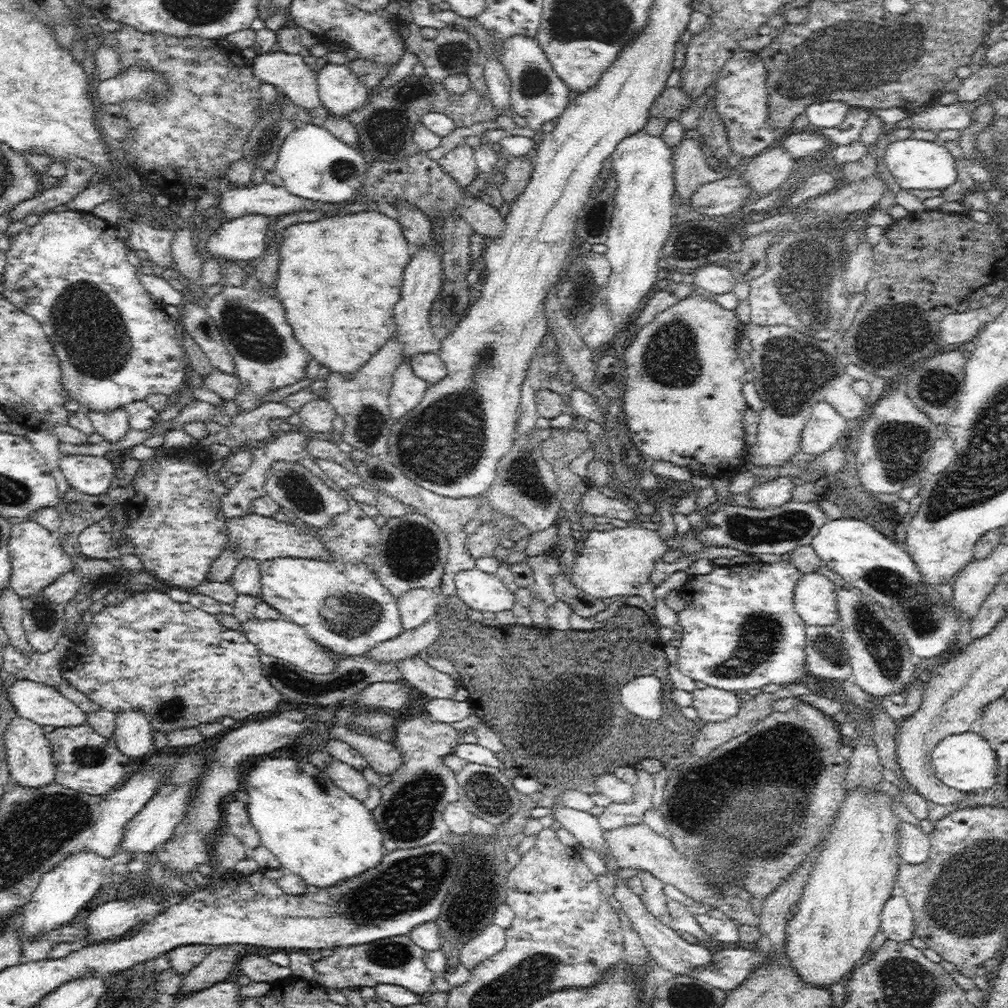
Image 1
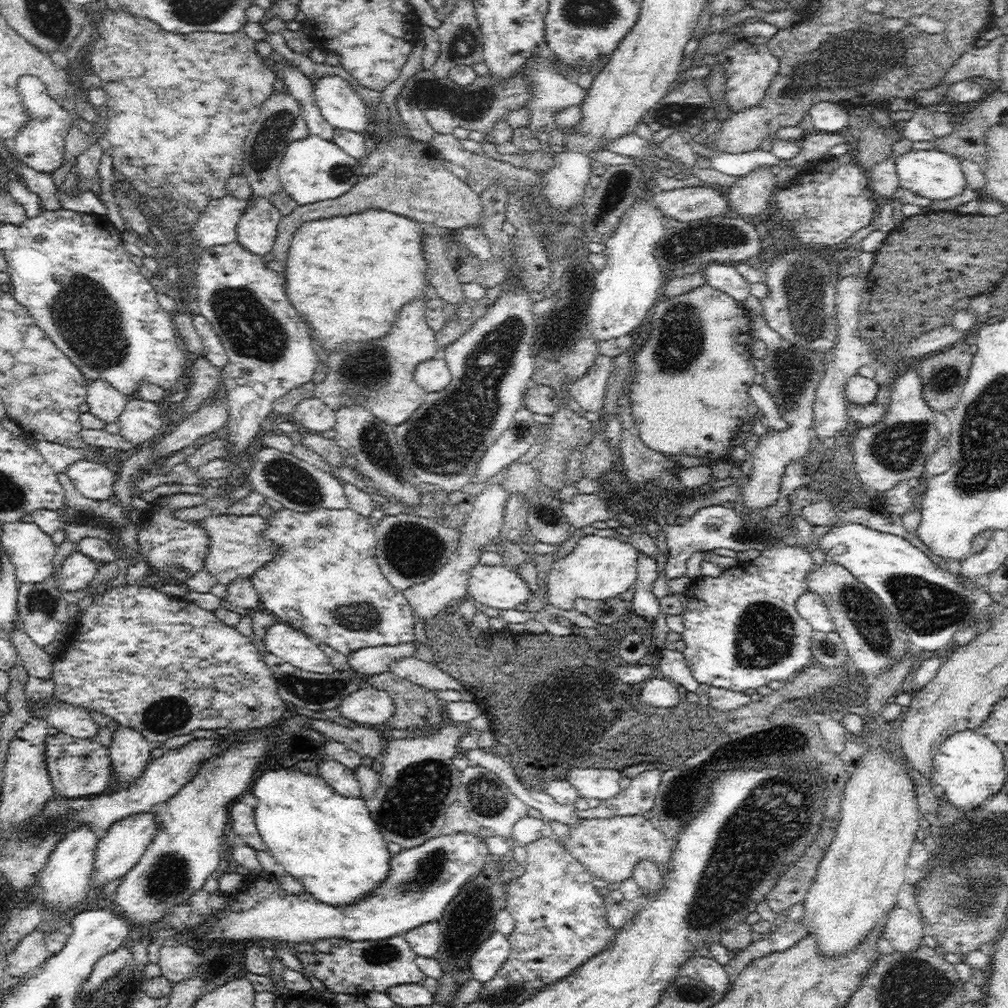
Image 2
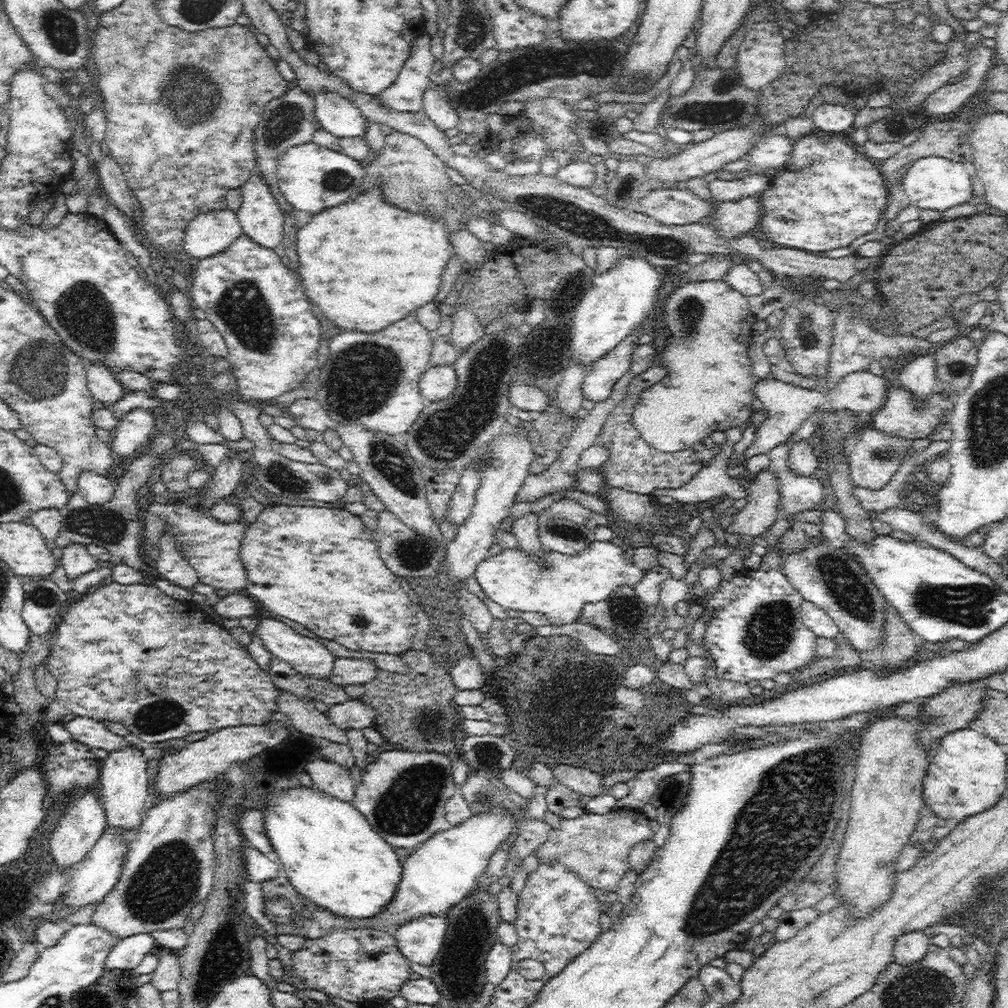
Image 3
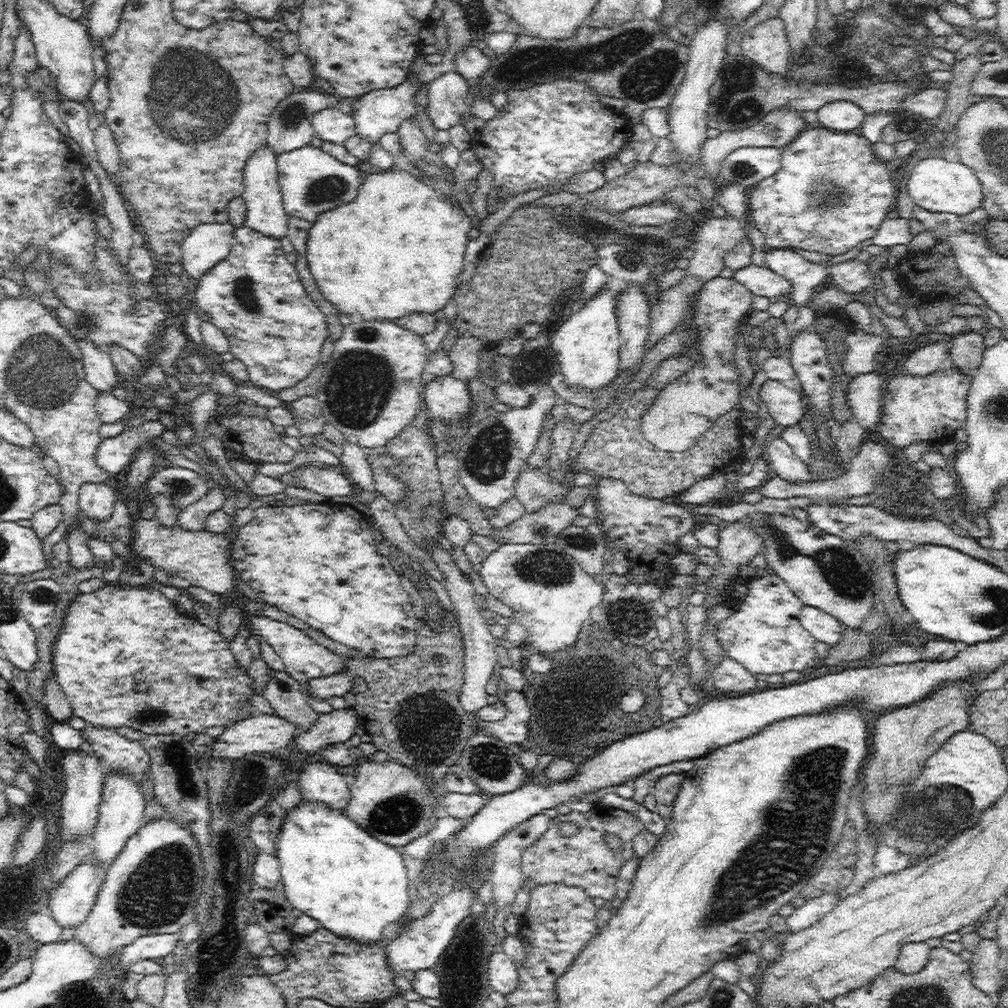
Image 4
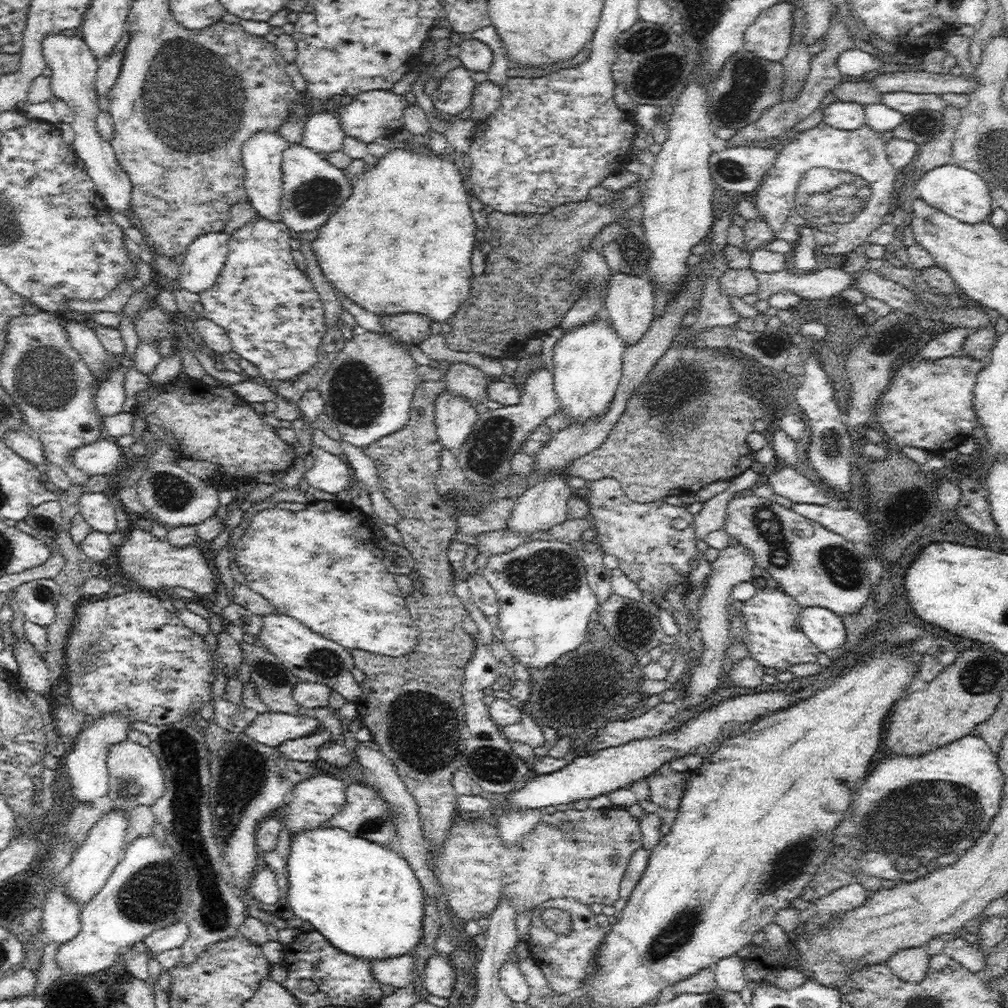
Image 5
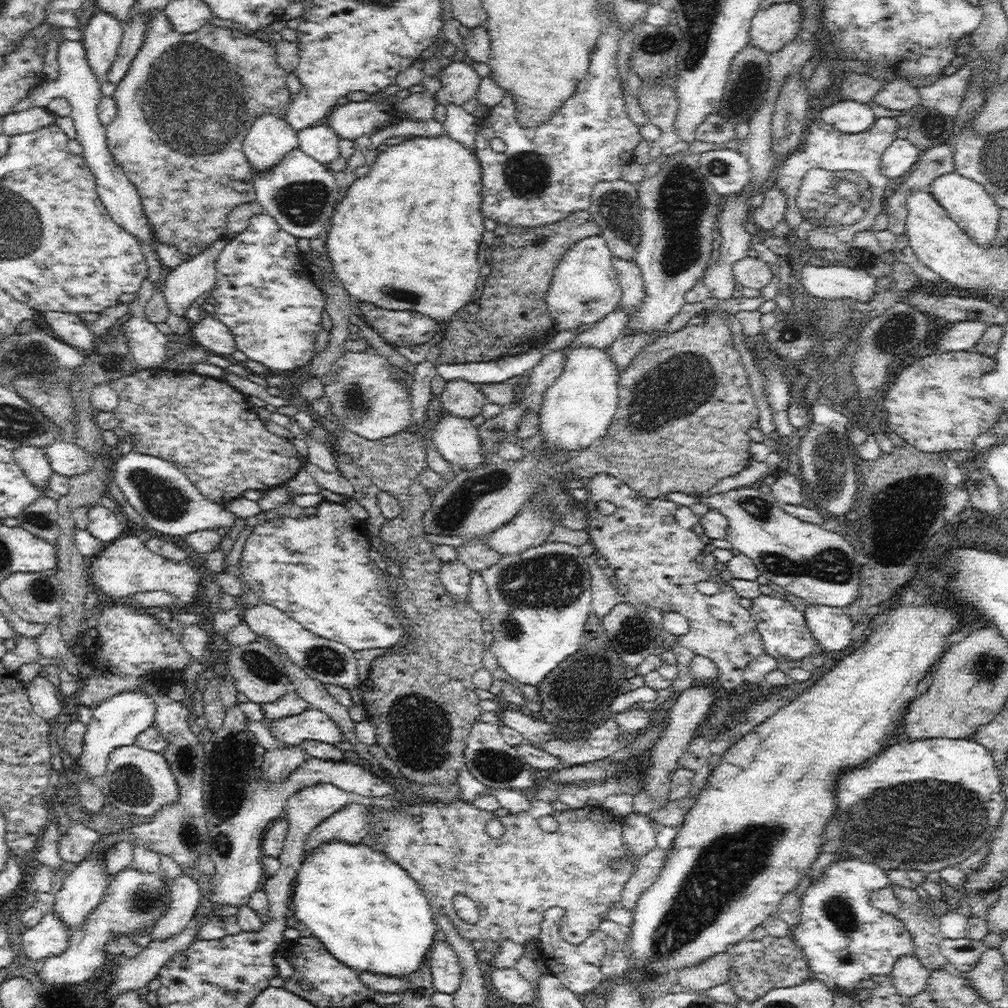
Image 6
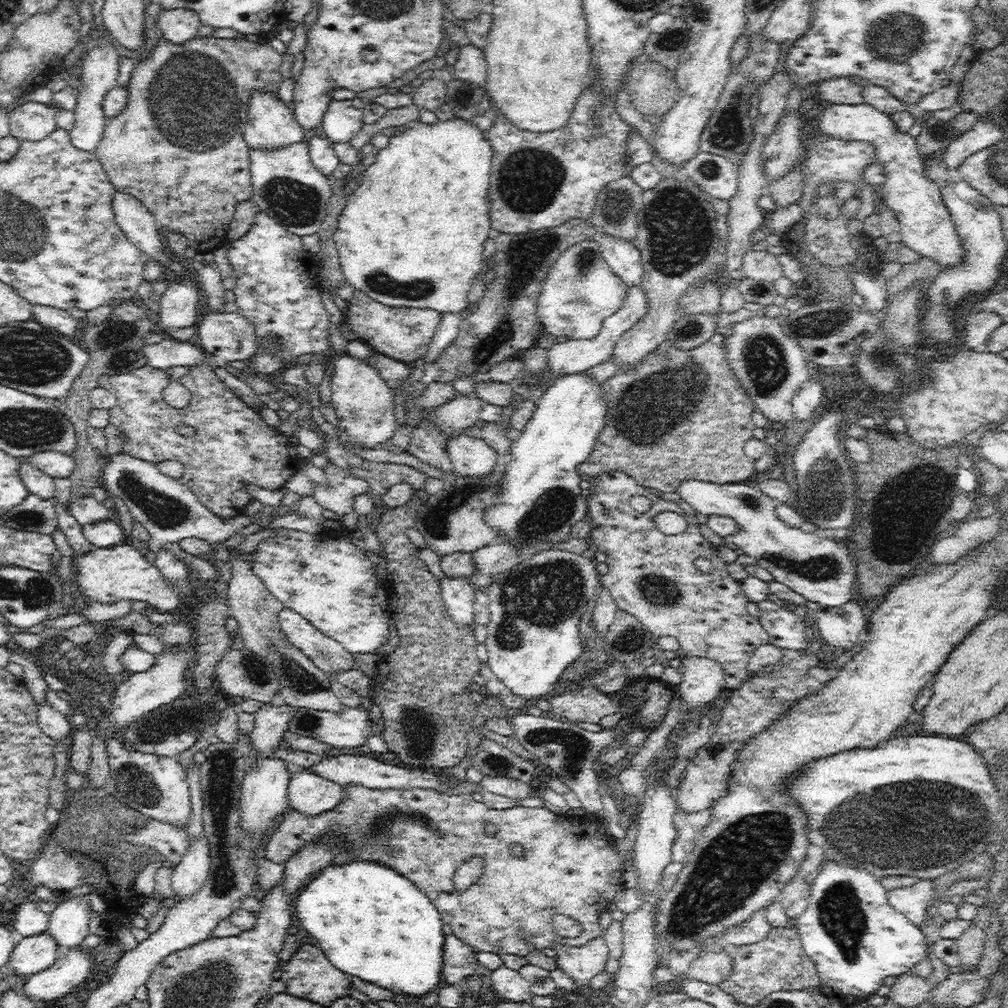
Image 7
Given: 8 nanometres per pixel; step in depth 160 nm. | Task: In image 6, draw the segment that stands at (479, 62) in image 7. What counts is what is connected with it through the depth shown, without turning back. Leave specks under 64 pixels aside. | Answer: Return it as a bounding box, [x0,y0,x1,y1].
[435,62,481,105]

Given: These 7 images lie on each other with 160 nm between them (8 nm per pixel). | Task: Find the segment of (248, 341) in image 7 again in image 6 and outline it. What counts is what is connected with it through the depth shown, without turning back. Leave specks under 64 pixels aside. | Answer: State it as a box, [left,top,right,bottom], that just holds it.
[190,316,237,357]

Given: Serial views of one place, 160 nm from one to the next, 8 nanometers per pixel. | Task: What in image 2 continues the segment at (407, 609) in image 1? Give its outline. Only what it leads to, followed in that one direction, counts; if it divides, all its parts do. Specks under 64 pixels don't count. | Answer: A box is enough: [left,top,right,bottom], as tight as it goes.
[402,483,509,627]

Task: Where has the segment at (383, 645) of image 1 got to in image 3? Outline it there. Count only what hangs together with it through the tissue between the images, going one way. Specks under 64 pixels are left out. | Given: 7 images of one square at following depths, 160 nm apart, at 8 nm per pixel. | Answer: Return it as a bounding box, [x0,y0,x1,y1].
[327,657,377,684]

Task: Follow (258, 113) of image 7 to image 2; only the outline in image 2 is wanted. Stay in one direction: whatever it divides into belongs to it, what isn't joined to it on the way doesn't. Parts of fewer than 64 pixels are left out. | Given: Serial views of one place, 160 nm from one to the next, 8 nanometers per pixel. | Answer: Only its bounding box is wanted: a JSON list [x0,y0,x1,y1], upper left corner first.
[236,196,283,256]

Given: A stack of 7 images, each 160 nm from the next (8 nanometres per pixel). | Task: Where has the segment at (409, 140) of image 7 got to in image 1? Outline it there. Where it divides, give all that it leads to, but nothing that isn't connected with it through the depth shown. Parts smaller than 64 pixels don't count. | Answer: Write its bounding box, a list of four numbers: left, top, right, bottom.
[276,211,410,373]

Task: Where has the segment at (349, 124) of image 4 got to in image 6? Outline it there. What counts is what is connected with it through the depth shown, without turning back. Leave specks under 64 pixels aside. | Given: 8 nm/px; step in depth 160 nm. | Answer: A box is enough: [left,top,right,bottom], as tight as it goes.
[297,125,341,166]

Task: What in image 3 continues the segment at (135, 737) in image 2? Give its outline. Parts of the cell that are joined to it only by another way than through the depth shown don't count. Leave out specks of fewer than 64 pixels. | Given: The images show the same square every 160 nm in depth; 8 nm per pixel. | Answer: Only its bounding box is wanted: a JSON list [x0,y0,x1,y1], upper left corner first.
[97,744,151,832]

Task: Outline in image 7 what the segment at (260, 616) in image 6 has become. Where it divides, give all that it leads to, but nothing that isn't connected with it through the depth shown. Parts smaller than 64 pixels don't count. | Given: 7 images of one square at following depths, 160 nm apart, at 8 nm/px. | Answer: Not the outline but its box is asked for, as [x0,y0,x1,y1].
[278,607,355,676]

